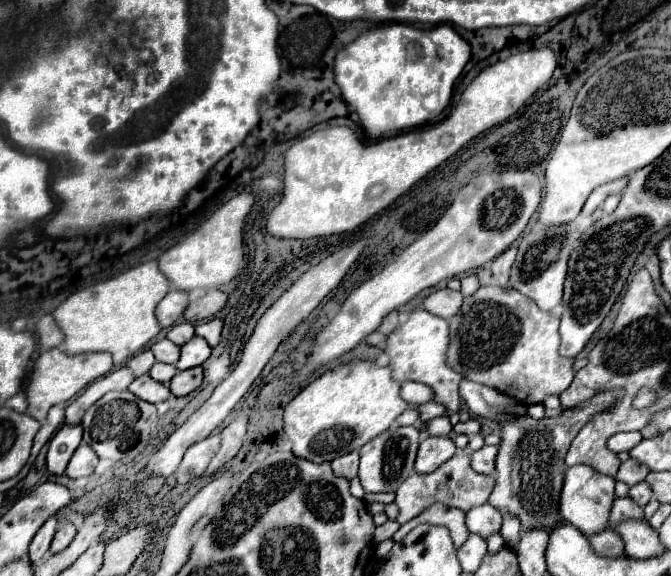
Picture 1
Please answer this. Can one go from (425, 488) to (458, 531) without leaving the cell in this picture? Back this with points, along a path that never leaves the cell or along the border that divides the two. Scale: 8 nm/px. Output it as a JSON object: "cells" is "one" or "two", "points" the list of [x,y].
{"cells":"two","points":[[401,525],[409,522],[418,514],[423,513],[424,510],[435,505],[435,503],[457,508],[466,513]]}

